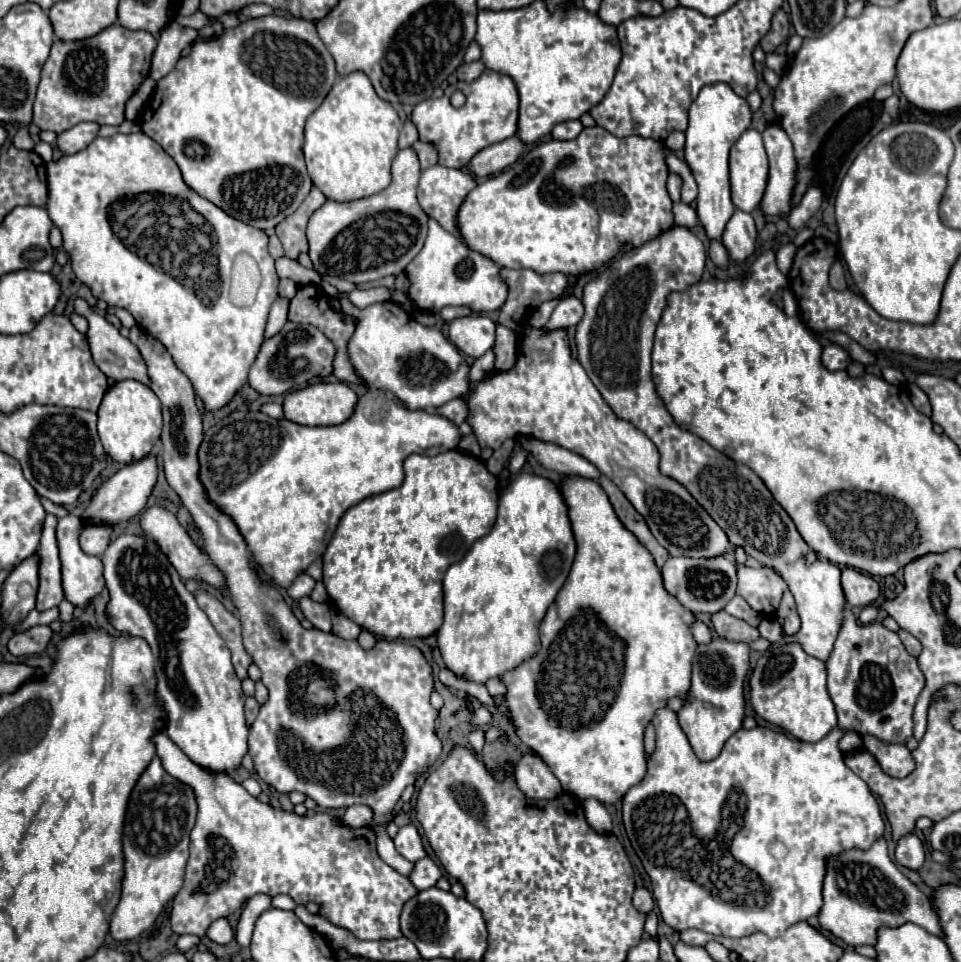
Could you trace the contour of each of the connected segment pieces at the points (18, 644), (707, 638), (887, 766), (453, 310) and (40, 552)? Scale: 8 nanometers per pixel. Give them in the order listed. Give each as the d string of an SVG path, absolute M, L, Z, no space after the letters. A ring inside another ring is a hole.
M37 625L37 627L31 627L29 631L15 633L9 639L9 653L17 655L17 657L31 655L31 653L39 653L51 641L51 633L53 631L47 625Z
M695 623L691 627L691 631L693 631L693 637L697 643L711 643L711 639L713 639L713 631L705 623Z
M863 735L865 749L875 755L883 771L891 777L907 777L913 769L913 757L911 751L901 743L881 743L879 739L873 739L873 735Z
M443 307L441 311L447 315L443 321L451 321L451 319L457 319L457 317L473 315L473 309L469 309L469 307Z
M43 525L41 543L35 551L39 557L39 591L37 591L37 611L47 611L61 603L63 587L61 587L61 561L55 541L57 525Z

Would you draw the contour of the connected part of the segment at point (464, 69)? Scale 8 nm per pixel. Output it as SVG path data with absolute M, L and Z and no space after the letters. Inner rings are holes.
M473 61L473 63L463 63L457 71L455 71L455 75L457 75L457 79L459 81L465 81L465 83L471 83L473 79L477 79L481 73L483 73L483 69L485 69L485 65L481 63L481 61Z

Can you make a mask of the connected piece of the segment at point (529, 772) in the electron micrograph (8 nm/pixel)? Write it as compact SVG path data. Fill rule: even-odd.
M525 755L515 767L517 787L531 799L555 799L561 795L559 779L549 771L549 767L535 755Z

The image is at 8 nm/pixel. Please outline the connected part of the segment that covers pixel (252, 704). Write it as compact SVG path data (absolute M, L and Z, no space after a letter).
M247 697L247 701L245 701L245 717L247 717L247 725L253 725L257 713L259 713L259 703L257 703L257 699L255 699L255 697Z

